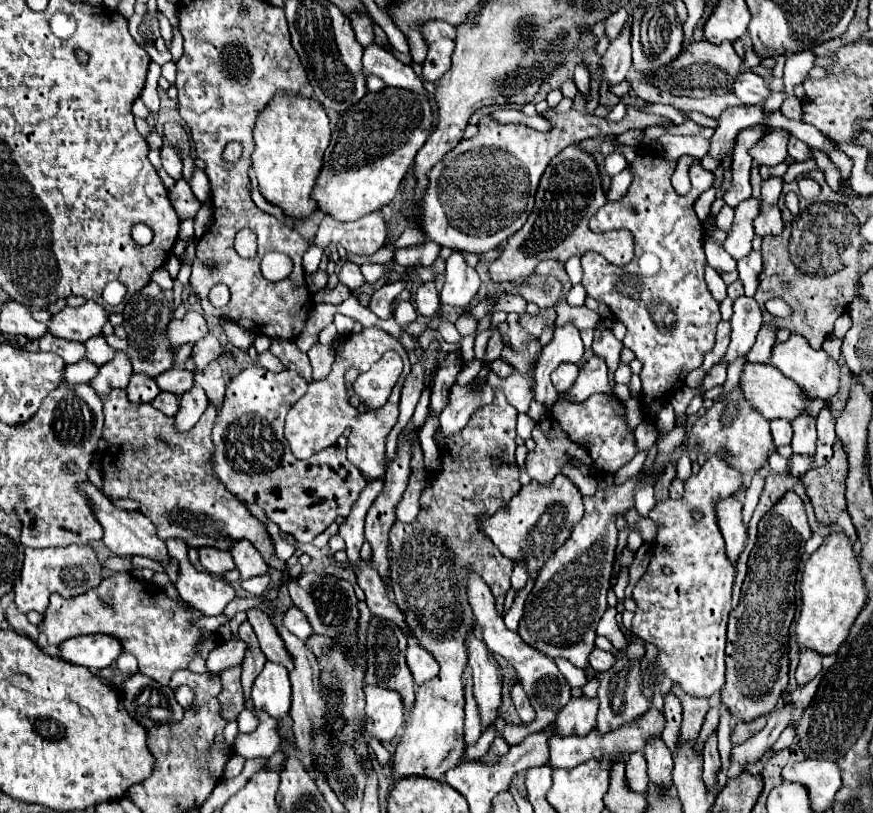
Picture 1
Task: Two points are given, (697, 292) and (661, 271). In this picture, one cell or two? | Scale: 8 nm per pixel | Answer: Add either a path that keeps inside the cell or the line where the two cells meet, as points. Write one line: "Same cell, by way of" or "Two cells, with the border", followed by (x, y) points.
Same cell, by way of (676, 294)

